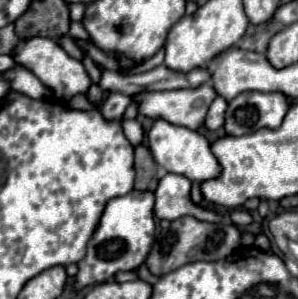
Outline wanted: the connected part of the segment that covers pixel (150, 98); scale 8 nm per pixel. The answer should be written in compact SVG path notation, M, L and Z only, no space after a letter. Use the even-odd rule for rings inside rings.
M205 83L197 89L179 89L179 91L143 91L131 95L137 103L139 115L149 119L165 119L173 125L183 125L189 129L199 129L211 101L217 97L217 91L211 83Z

